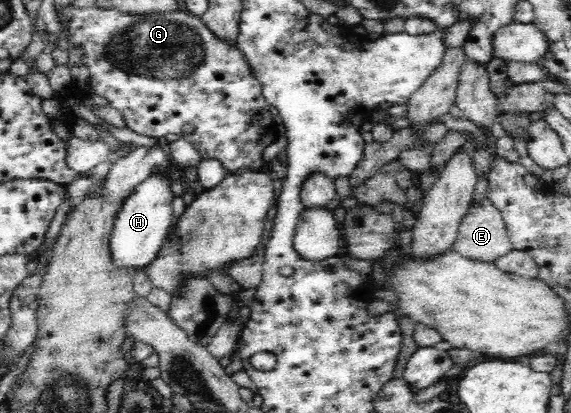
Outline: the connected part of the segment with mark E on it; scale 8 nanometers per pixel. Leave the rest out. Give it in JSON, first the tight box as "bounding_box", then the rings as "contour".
{"bounding_box":[454,198,513,263],"contour":[[[490,198],[471,205],[458,228],[454,250],[462,257],[487,263],[513,250],[502,214]]]}

